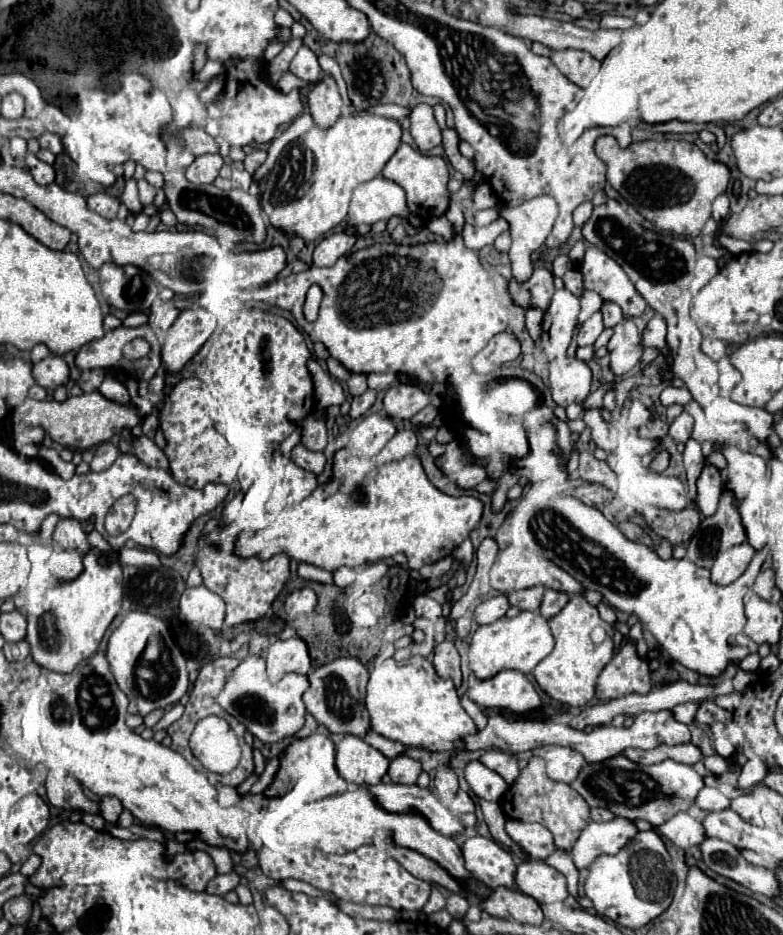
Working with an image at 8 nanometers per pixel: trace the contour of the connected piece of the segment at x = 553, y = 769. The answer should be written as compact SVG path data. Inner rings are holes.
M550 745L544 753L544 761L546 761L546 773L552 781L564 781L564 783L572 783L582 765L586 763L582 753L576 753L574 749L562 747L562 745Z

